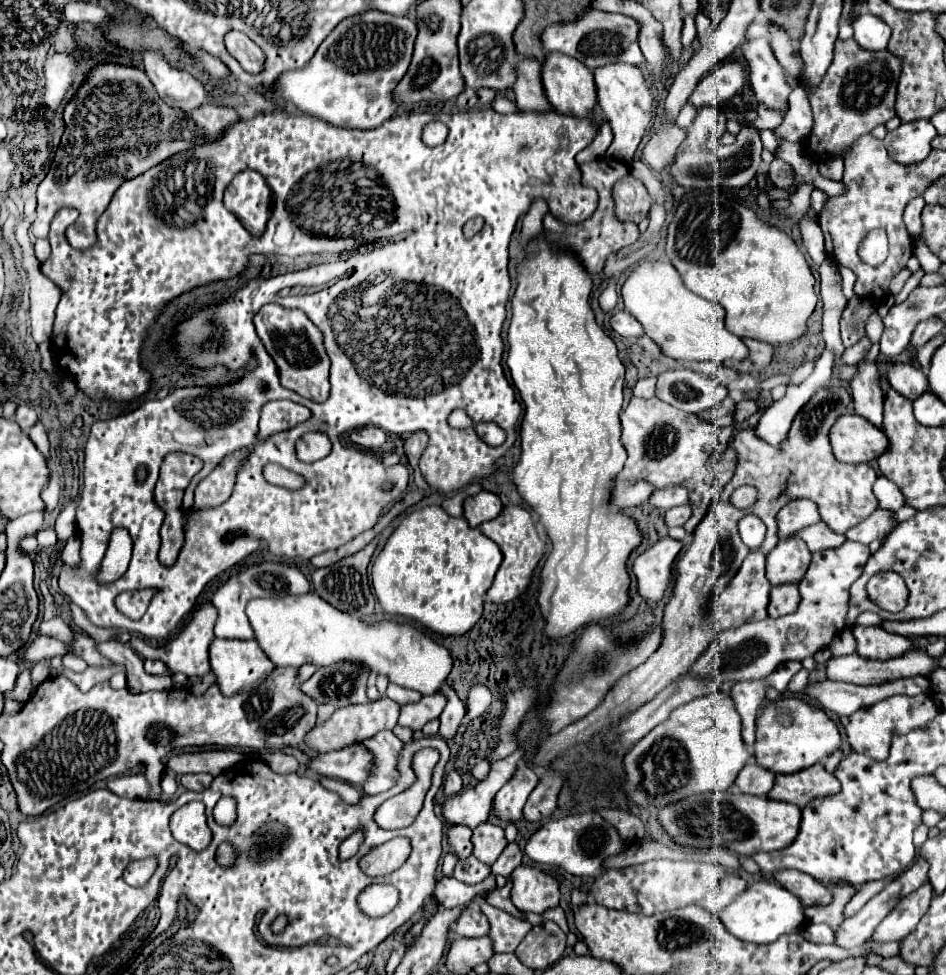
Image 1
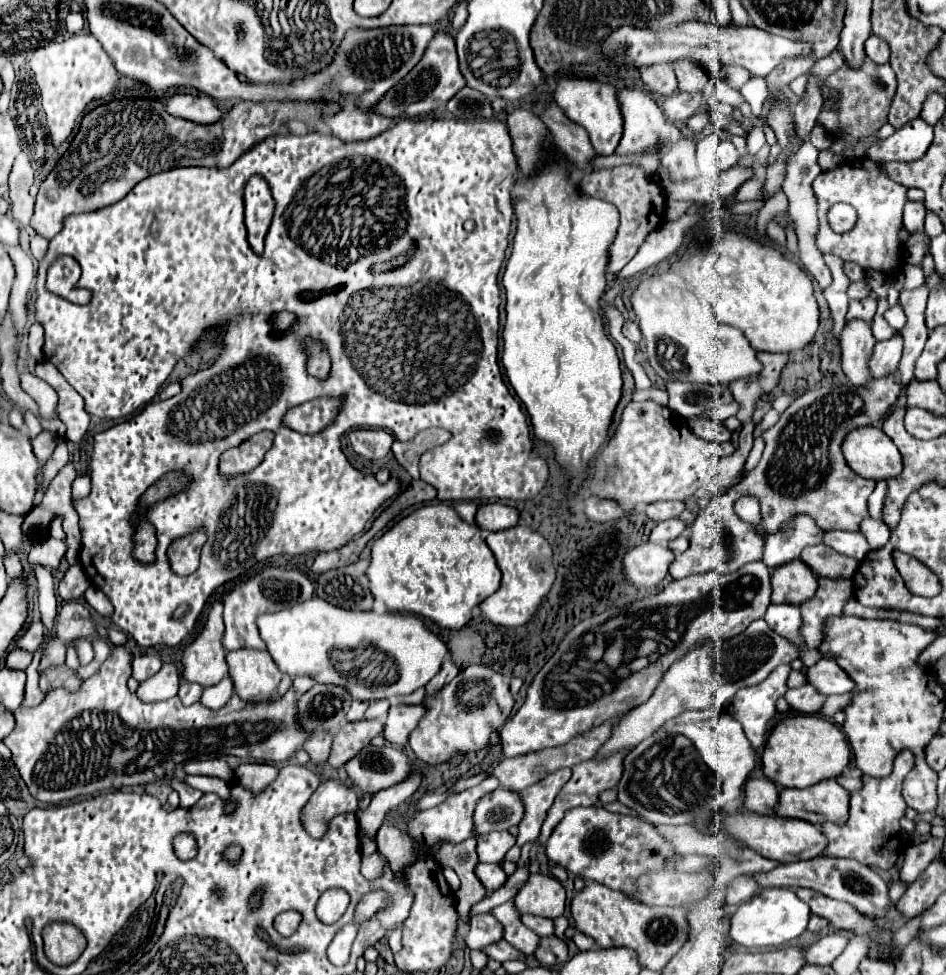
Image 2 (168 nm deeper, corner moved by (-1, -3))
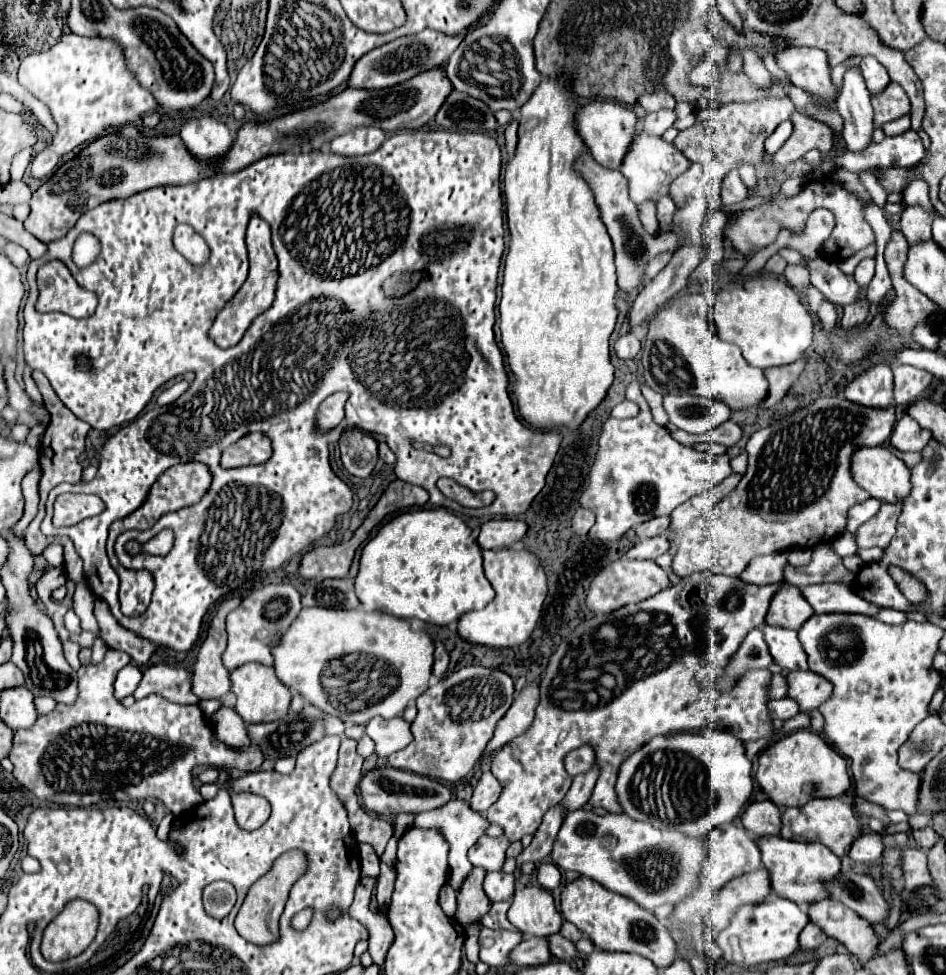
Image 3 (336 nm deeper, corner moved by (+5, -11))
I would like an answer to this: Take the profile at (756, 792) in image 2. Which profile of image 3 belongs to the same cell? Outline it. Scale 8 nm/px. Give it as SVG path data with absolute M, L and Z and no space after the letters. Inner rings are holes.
M758 798L748 804L748 808L742 814L742 826L754 836L770 836L780 832L780 808L768 800L768 798Z

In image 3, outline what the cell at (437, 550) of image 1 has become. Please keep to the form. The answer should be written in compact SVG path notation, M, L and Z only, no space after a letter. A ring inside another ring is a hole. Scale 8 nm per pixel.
M436 508L400 514L378 530L378 534L362 550L360 570L356 576L356 596L368 612L448 626L466 612L484 608L494 598L494 588L482 570L482 548L472 538L466 522L446 508Z

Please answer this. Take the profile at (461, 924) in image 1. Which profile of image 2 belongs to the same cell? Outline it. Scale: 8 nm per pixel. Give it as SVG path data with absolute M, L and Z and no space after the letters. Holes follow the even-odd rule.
M478 914L470 920L470 932L466 936L468 948L482 950L490 944L496 944L504 934L502 924L492 914Z

